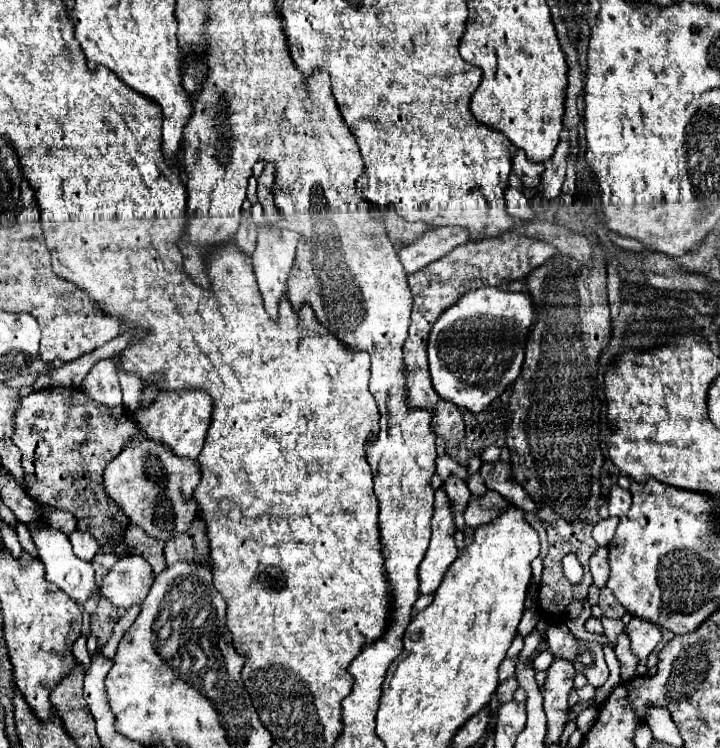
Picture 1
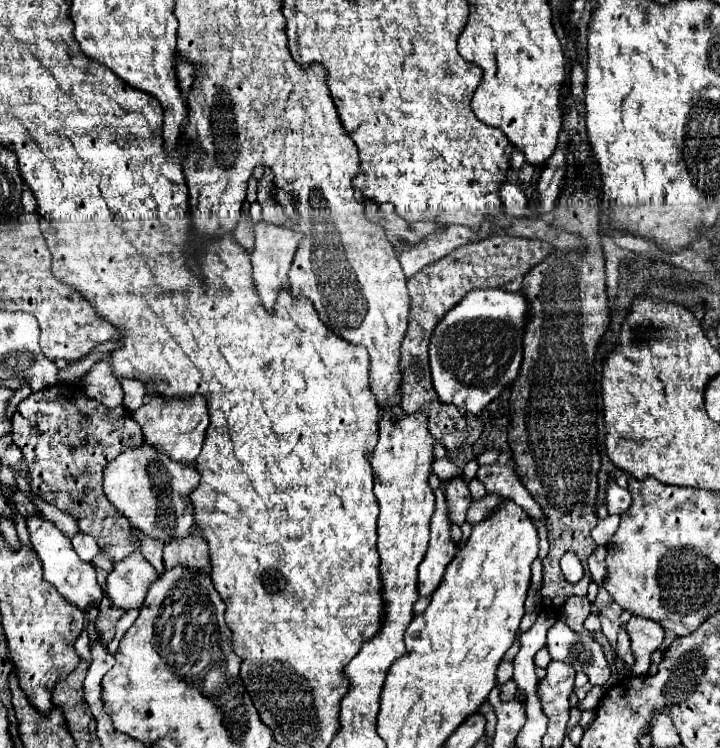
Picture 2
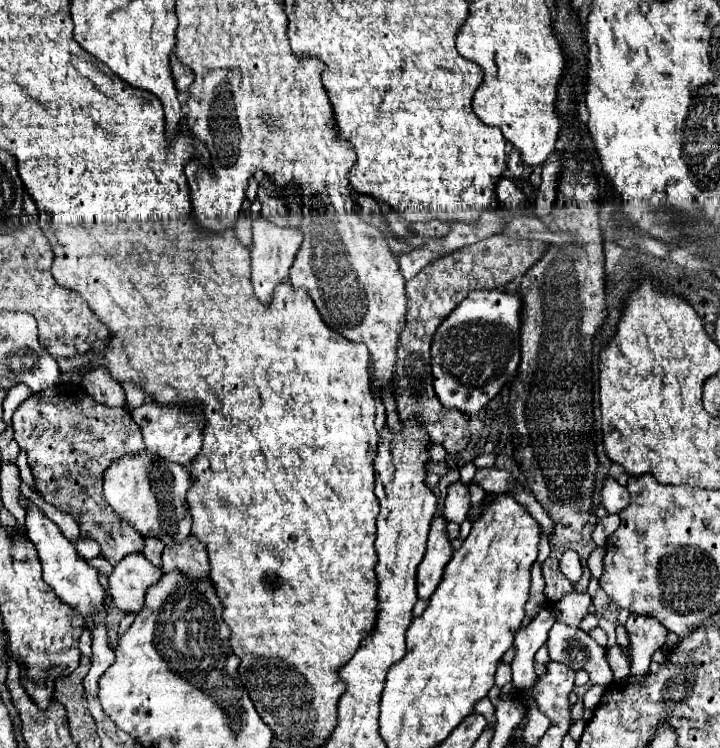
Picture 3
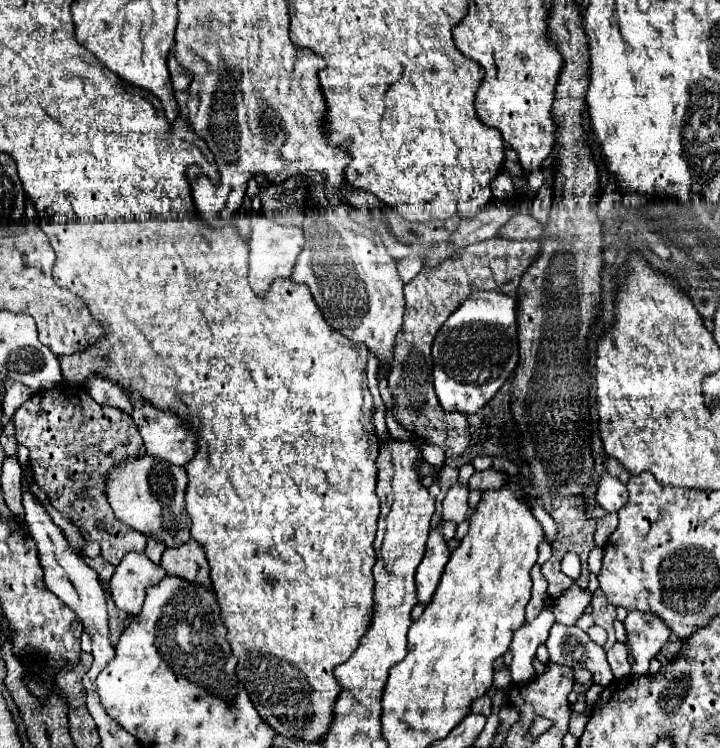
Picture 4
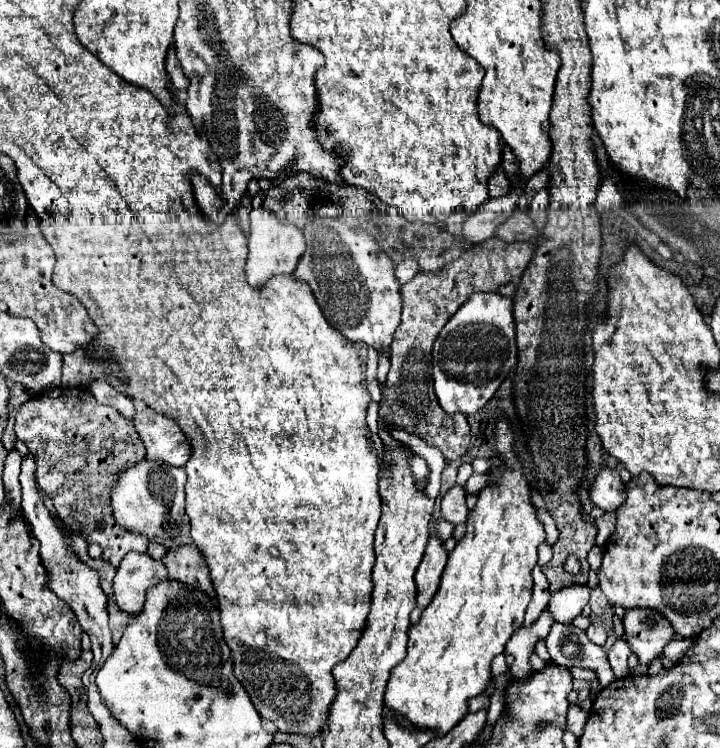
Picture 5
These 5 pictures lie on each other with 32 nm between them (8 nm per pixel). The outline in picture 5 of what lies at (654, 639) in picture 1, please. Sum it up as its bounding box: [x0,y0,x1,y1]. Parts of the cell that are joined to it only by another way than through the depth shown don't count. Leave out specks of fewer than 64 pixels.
[622,608,676,664]

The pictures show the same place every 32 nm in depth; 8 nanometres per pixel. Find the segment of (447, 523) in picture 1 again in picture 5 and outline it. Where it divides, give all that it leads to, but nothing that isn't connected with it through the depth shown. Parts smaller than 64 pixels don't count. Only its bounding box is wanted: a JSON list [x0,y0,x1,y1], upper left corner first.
[416,534,448,608]

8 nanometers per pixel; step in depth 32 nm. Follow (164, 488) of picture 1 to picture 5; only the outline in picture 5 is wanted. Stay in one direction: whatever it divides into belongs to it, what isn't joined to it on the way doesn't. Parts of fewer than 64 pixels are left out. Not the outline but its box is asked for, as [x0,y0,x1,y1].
[112,460,190,550]

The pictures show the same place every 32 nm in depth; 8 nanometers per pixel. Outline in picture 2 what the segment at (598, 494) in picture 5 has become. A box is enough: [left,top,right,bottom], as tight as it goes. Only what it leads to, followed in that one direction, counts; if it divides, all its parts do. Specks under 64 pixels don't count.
[606,480,632,514]

